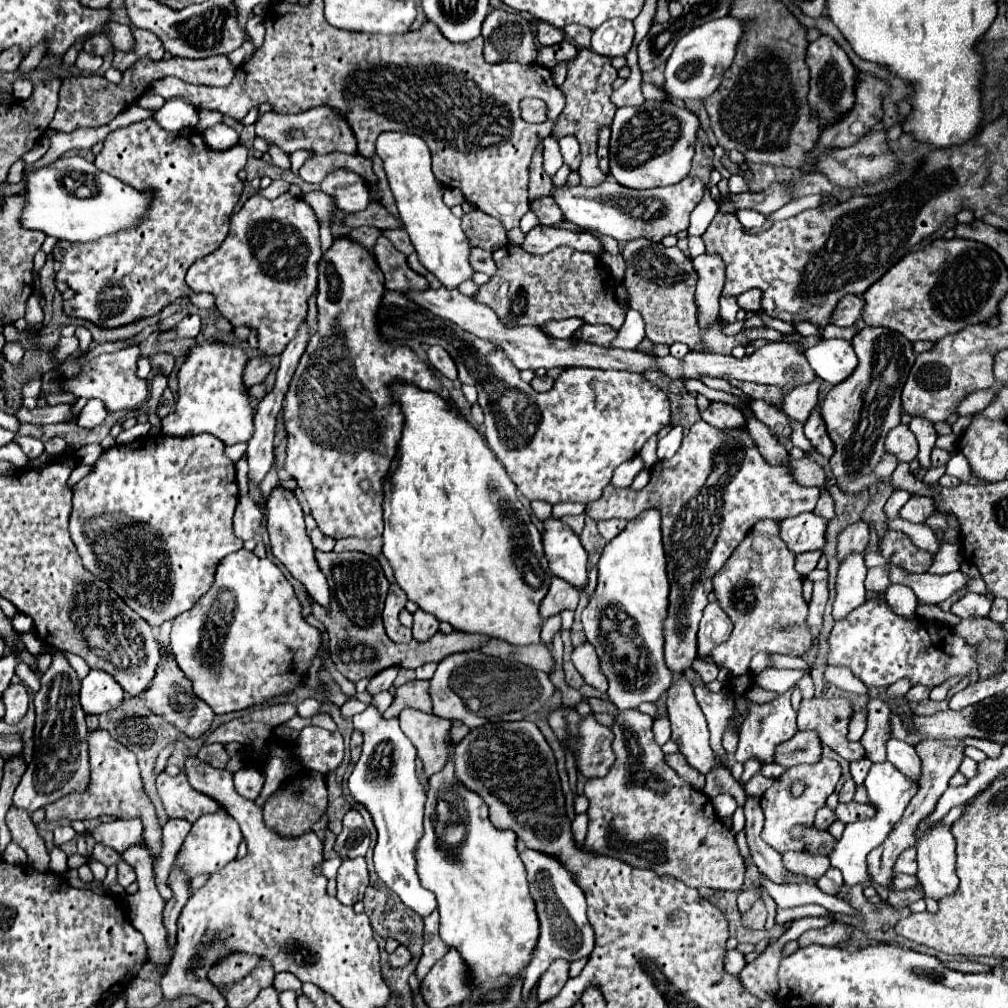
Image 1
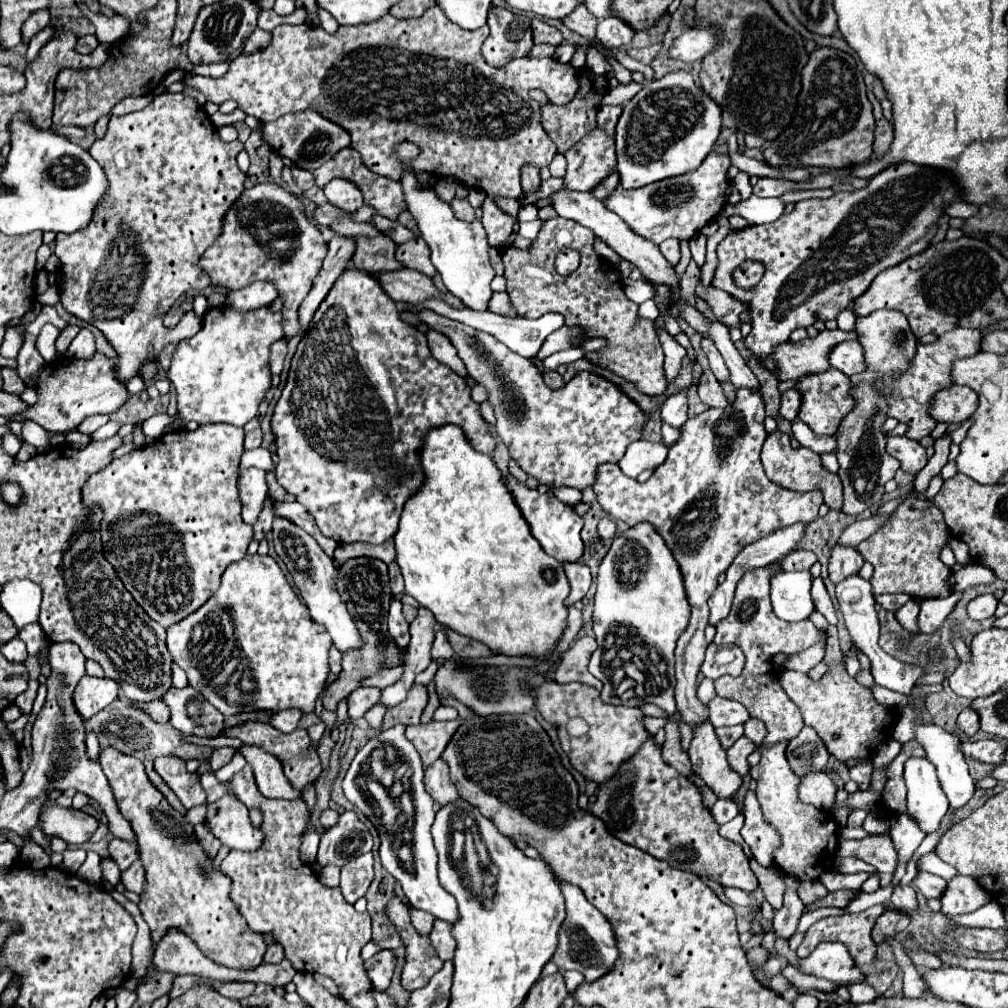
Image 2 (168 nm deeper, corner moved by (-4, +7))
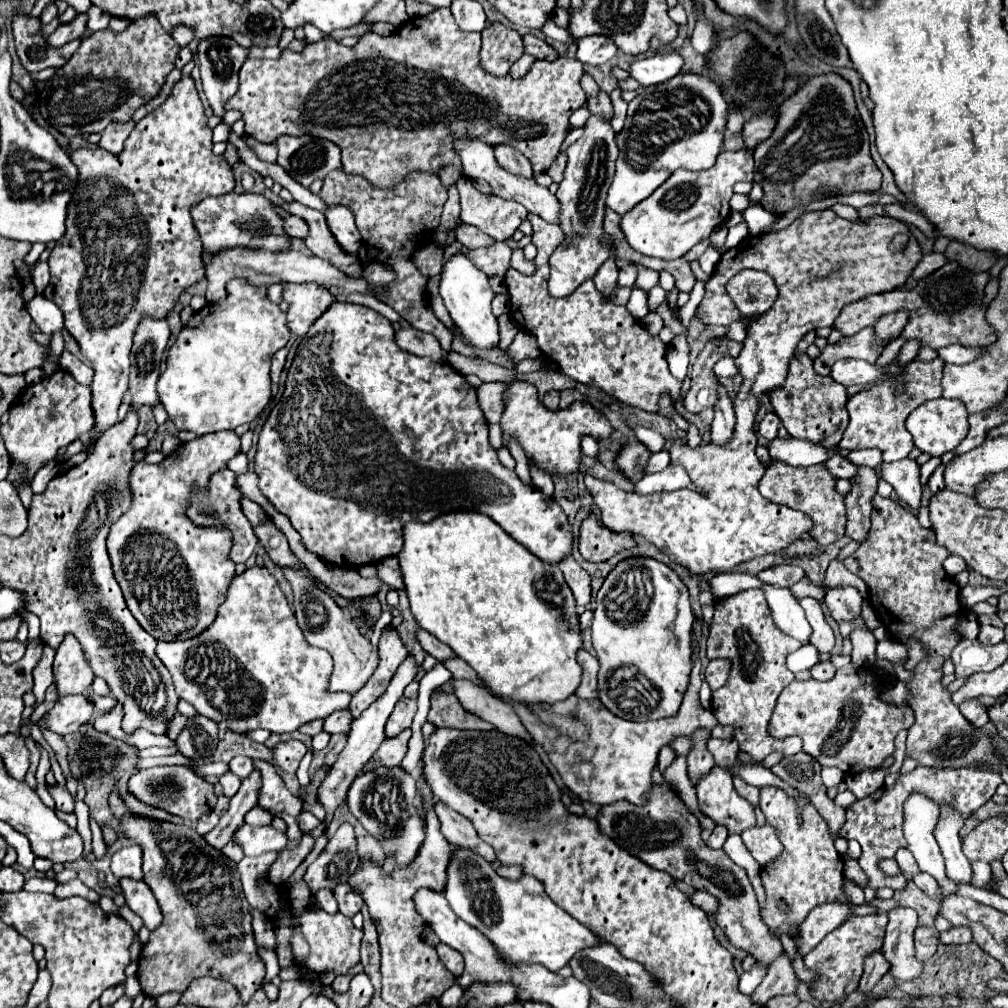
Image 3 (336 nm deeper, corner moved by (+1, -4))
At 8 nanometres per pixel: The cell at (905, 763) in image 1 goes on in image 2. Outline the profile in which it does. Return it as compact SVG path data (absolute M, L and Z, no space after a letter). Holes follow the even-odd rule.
M909 757L905 761L903 777L907 785L907 813L925 833L935 831L947 813L949 803L945 801L933 765L925 757Z

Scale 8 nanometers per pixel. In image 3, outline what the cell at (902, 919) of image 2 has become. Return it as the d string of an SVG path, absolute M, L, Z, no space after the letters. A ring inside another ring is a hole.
M874 952L868 956L866 964L864 964L864 974L862 974L862 980L860 980L860 986L858 990L862 994L868 994L878 982L880 978L888 972L888 962L884 960L882 952Z

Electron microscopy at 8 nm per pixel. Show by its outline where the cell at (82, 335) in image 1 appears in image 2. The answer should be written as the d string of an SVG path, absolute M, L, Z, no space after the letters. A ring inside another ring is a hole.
M81 329L79 335L73 339L73 343L67 349L69 357L77 357L77 359L85 359L91 357L95 353L95 337L89 329Z

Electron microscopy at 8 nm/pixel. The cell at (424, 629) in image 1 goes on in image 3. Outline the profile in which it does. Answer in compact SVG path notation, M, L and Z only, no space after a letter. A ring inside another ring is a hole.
M408 656L408 658L402 662L402 666L398 668L396 676L392 678L388 690L386 690L368 710L364 710L364 712L360 714L360 718L356 718L356 720L352 722L352 728L350 728L348 742L346 742L344 750L340 752L340 756L336 758L336 762L330 766L330 770L326 772L326 778L322 780L322 784L320 784L318 792L316 792L318 802L324 806L326 814L332 814L332 812L346 800L346 792L348 792L352 780L358 776L358 772L362 770L362 766L370 760L370 756L378 750L380 742L386 738L386 736L384 736L384 724L386 724L388 716L392 714L396 702L402 698L402 692L404 692L406 684L410 684L410 682L414 680L414 676L416 676L416 662L414 662L412 656Z

